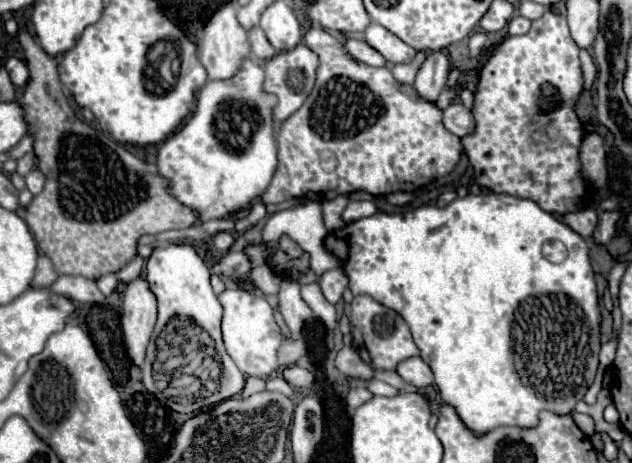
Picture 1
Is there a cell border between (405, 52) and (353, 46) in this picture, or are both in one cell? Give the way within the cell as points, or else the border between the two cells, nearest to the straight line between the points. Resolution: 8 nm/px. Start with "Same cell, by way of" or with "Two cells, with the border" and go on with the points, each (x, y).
Two cells, with the border (363, 38), (366, 44), (369, 44), (374, 50), (377, 50), (384, 56), (389, 65)

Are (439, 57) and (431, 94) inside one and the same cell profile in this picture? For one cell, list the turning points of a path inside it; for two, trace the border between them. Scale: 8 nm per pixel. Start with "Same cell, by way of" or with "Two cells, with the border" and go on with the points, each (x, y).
Same cell, by way of (435, 90)

